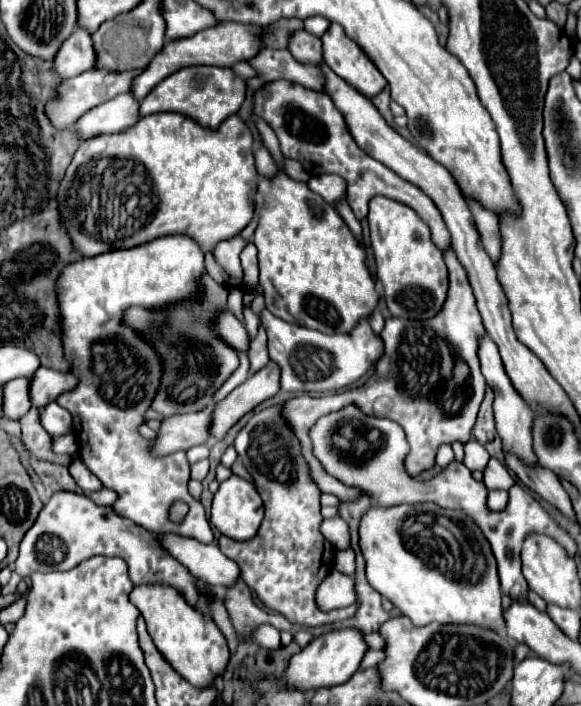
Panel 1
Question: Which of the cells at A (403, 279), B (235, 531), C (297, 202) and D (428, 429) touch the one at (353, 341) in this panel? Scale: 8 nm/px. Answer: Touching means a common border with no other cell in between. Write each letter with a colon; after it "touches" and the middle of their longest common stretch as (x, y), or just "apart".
A: apart
B: apart
C: touches (312, 328)
D: touches (382, 349)

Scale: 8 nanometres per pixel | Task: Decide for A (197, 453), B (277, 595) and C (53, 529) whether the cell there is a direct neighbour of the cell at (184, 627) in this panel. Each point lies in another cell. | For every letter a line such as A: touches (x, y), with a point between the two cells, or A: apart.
A: apart
B: apart
C: touches (175, 588)

